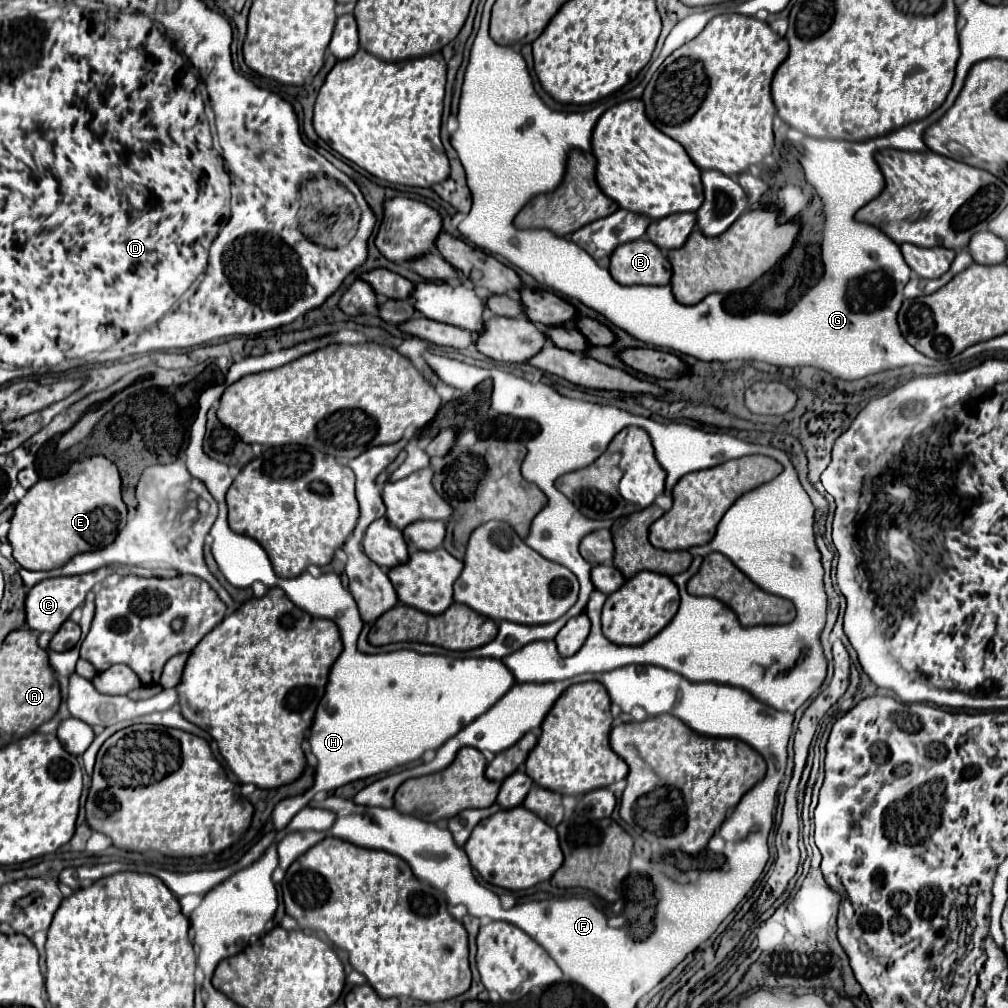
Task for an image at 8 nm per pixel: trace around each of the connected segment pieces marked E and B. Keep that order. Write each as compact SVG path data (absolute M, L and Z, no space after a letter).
M93 456L75 461L67 472L31 486L15 506L7 540L19 566L25 570L51 570L79 552L109 544L125 514L117 466L105 456Z
M635 240L615 248L611 254L611 276L623 284L669 284L671 266L661 250L649 240Z

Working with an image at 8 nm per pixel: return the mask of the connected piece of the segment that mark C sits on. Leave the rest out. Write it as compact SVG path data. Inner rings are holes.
M113 564L113 566L107 566L107 568L99 568L95 572L89 572L89 574L81 574L81 576L61 576L61 578L49 578L49 580L43 580L39 584L35 584L29 592L27 592L27 598L25 598L25 614L27 614L27 624L31 630L35 632L51 632L55 634L59 630L59 626L69 618L69 614L83 604L85 600L85 594L89 590L93 590L95 584L103 582L107 574L113 574L113 572L121 572L121 566Z

